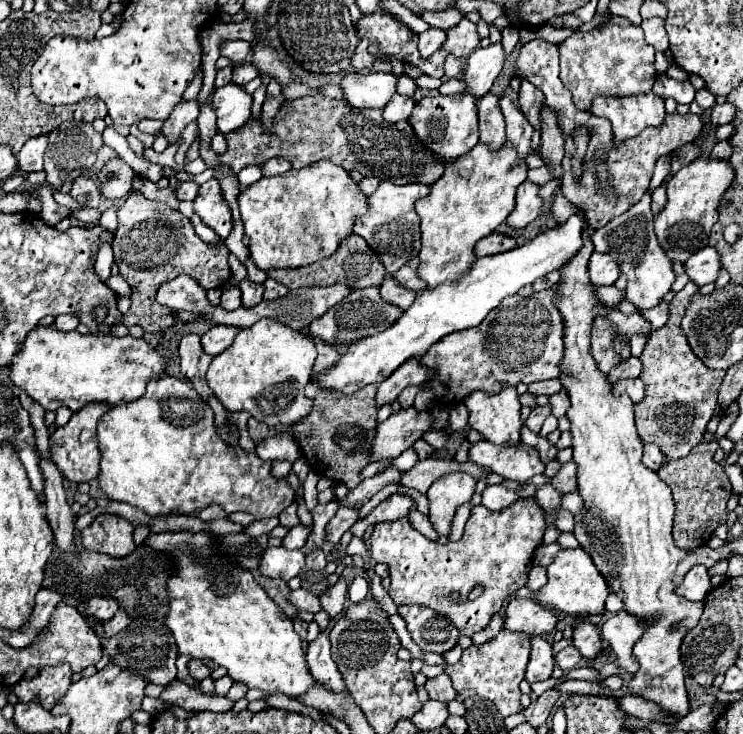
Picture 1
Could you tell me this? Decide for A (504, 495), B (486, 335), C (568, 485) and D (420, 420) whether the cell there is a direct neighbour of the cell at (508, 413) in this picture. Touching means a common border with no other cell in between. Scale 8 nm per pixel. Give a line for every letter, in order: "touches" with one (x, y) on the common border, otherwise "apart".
A: apart
B: touches (489, 394)
C: apart
D: apart

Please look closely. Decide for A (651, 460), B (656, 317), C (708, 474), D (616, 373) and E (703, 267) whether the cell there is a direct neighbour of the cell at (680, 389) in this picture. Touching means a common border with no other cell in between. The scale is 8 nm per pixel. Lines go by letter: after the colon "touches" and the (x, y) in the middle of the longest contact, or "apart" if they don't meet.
A: touches (658, 448)
B: touches (666, 321)
C: touches (687, 454)
D: touches (642, 367)
E: touches (694, 283)

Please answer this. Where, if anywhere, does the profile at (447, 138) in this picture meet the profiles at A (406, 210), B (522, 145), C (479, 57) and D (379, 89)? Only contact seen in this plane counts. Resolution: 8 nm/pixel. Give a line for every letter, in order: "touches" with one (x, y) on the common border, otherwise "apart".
A: apart
B: apart
C: touches (471, 95)
D: apart

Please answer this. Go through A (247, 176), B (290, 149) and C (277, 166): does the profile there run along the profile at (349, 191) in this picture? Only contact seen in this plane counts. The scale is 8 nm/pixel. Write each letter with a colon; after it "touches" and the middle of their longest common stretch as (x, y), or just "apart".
A: touches (256, 181)
B: touches (323, 160)
C: touches (278, 174)

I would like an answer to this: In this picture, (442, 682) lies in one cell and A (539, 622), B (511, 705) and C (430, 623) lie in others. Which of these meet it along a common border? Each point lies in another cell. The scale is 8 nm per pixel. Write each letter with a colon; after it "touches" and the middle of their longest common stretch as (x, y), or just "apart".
A: apart
B: touches (450, 680)
C: apart

